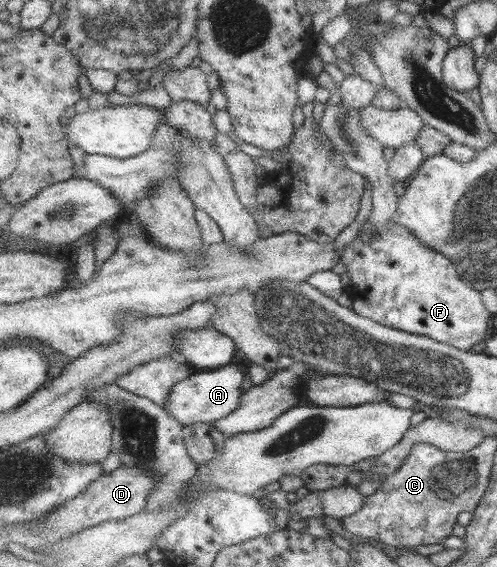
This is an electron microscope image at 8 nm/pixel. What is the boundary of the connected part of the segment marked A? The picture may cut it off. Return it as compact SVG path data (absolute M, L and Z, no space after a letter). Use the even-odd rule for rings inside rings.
M229 364L206 371L207 373L193 373L189 379L180 381L172 389L165 409L184 426L194 423L214 424L241 407L244 394L243 383L245 383L243 369L239 365Z

